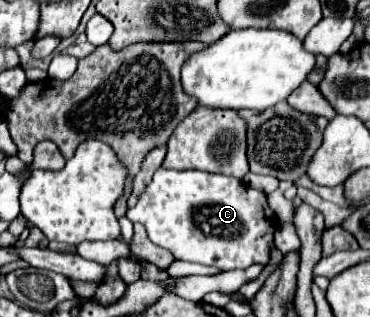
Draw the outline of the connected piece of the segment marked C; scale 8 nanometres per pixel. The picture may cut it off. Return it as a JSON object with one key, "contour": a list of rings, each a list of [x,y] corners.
{"contour":[[[158,168],[152,182],[144,188],[138,198],[138,204],[128,210],[128,218],[132,222],[144,224],[148,238],[174,254],[176,260],[198,262],[206,266],[216,266],[220,270],[248,268],[252,264],[266,266],[270,262],[270,252],[274,248],[274,232],[276,232],[276,214],[268,206],[266,194],[250,188],[238,178],[230,178],[226,174],[210,174],[200,170],[166,170]]]}

